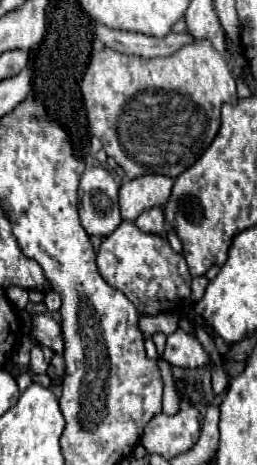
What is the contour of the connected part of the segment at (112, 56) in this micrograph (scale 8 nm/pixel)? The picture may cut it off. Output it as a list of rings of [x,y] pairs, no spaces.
[[[195,41],[169,57],[153,59],[125,55],[105,47],[91,55],[81,81],[81,93],[91,133],[101,139],[103,151],[123,167],[127,179],[149,173],[175,179],[209,149],[221,127],[221,105],[237,103],[237,87],[227,61],[213,49],[213,45],[209,45],[209,41]]]

